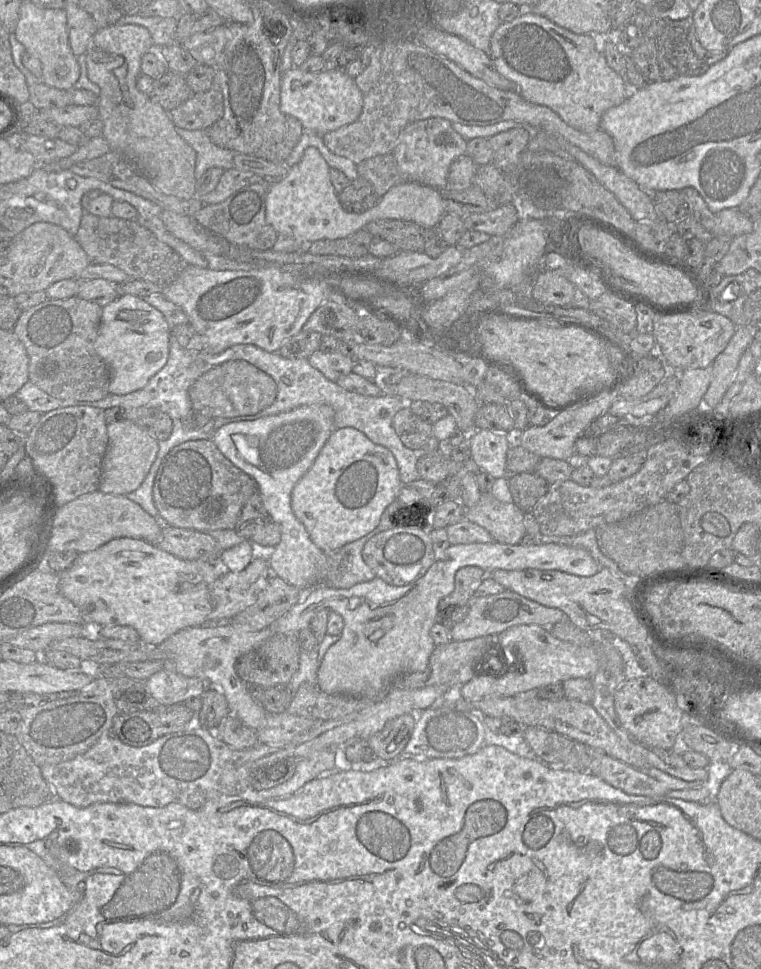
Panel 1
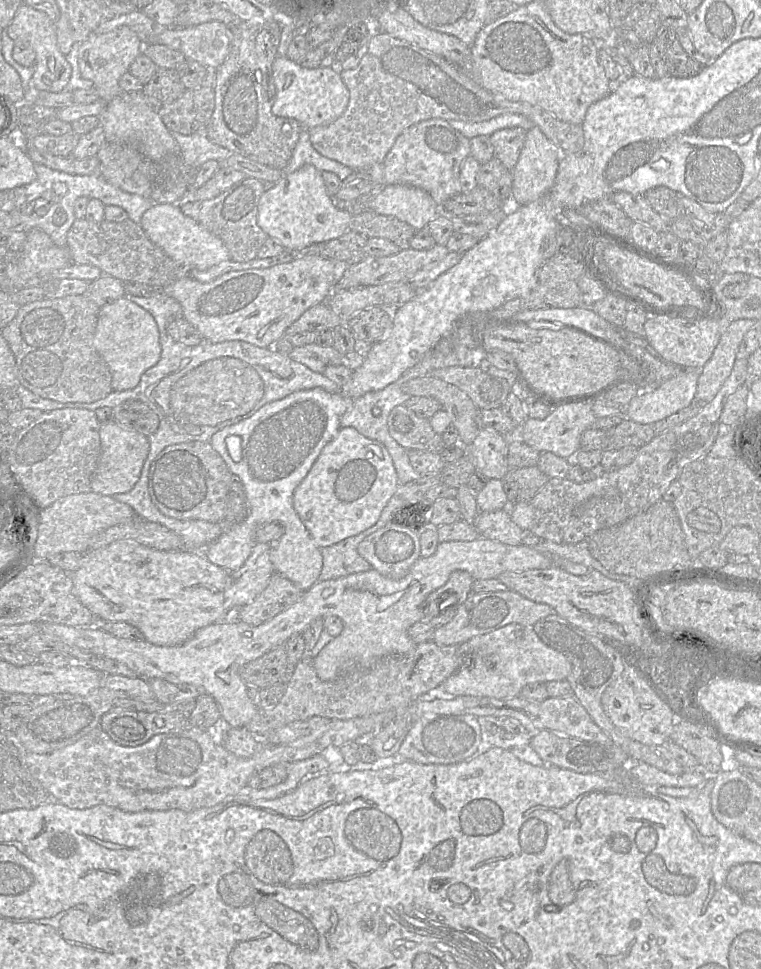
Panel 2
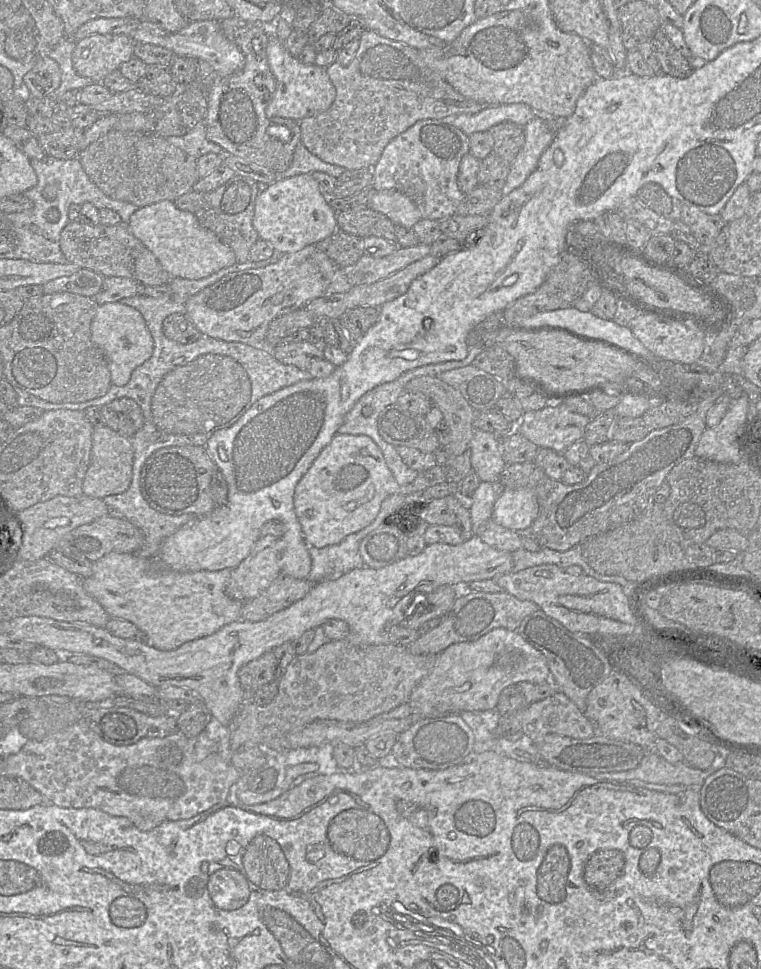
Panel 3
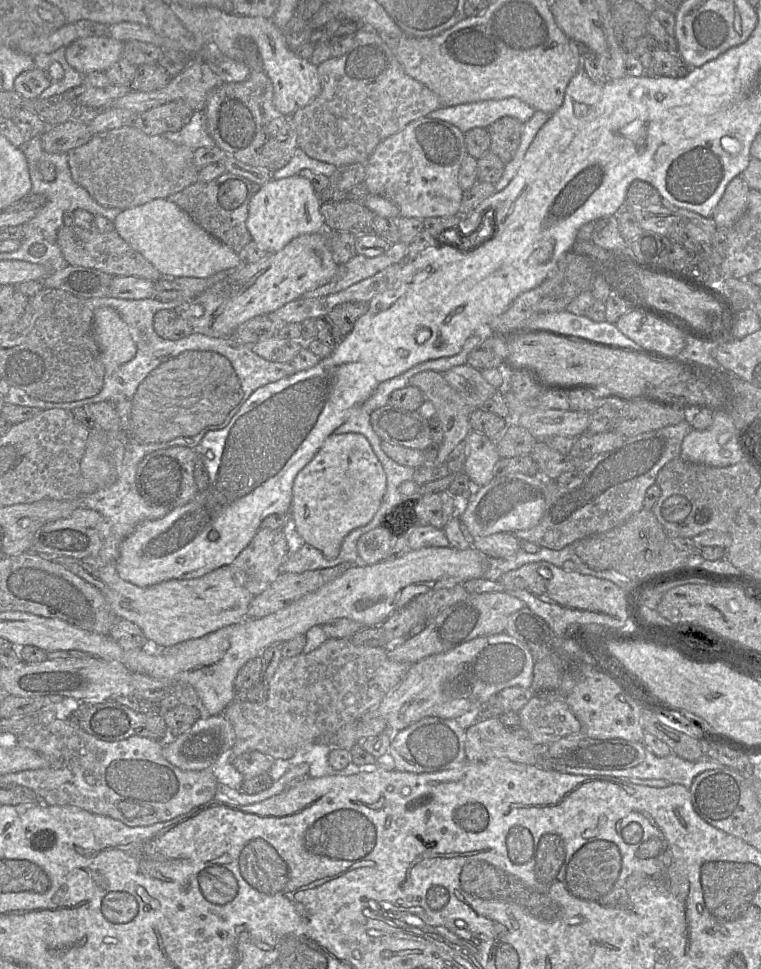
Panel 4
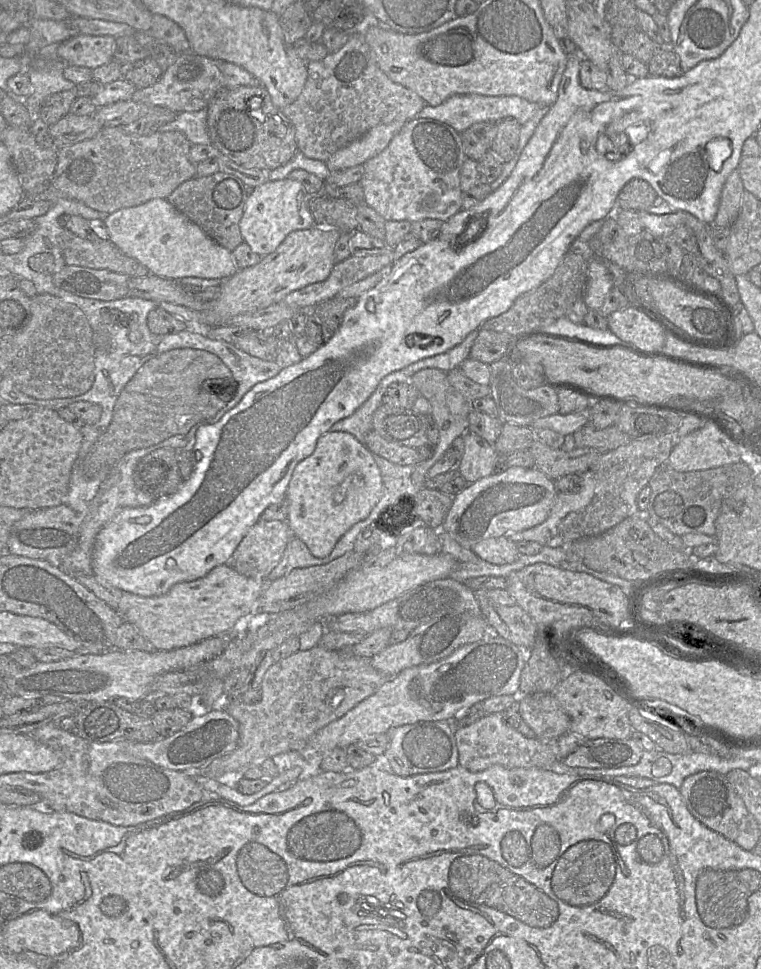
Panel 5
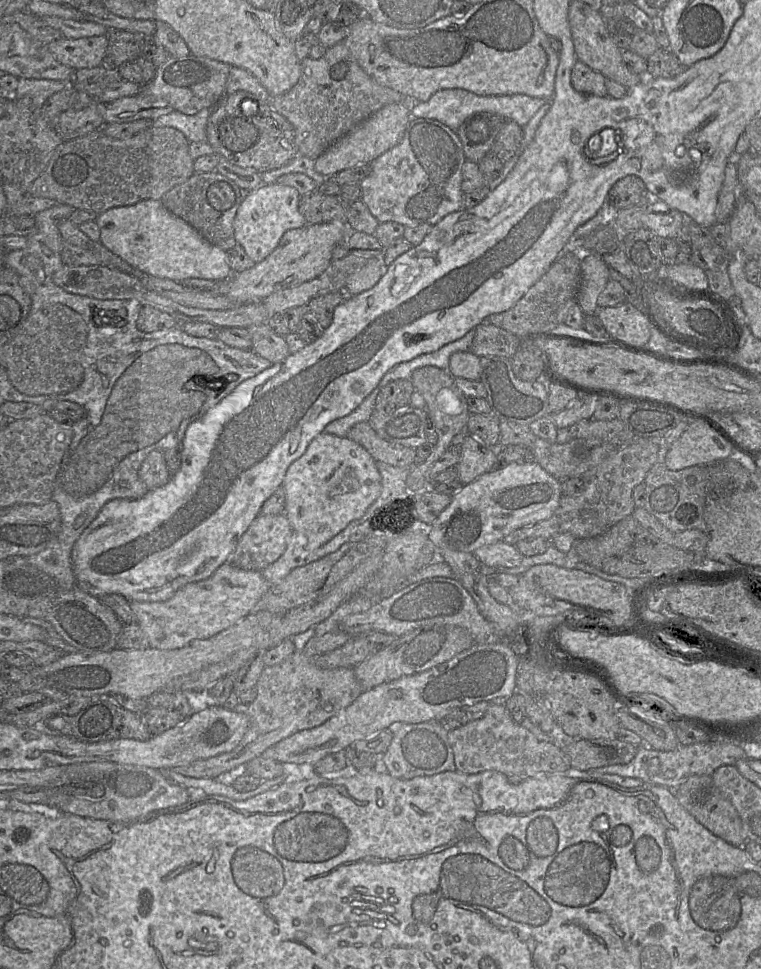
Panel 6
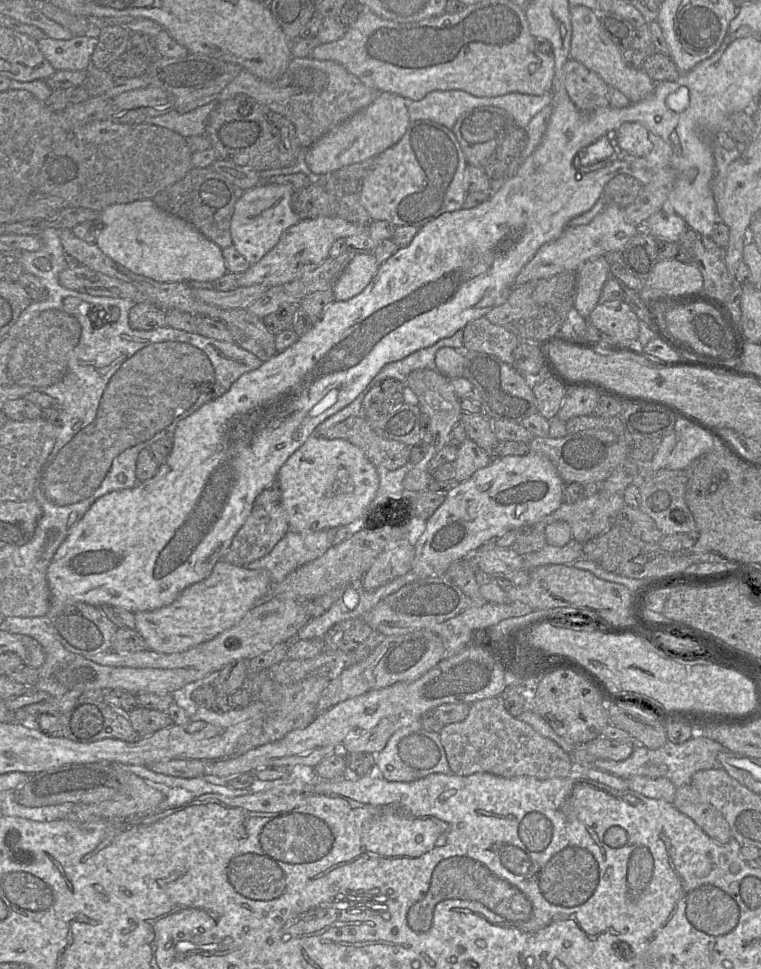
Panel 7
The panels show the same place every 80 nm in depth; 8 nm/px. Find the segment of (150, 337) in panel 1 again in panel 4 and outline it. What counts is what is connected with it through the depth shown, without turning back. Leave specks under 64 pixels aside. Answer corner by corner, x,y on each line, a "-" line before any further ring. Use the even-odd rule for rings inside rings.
97,308
93,314
92,332
101,351
105,370
115,371
134,358
136,344
127,324
115,309

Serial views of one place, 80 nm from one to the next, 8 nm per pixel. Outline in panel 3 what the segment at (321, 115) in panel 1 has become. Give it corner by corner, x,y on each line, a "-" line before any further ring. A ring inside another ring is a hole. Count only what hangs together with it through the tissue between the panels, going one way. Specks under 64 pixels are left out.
272,33
266,52
269,67
276,81
274,96
266,108
268,117
291,118
300,121
325,112
331,107
335,100
336,90
327,74
327,67
302,63
297,57
291,55
284,42

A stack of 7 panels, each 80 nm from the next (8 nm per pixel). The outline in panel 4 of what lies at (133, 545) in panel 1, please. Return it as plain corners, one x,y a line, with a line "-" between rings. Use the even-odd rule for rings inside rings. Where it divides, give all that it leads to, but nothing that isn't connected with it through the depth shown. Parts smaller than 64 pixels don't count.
109,562
98,570
104,582
103,595
118,619
125,619
141,628
148,640
159,647
171,647
178,643
200,638
223,627
241,622
247,617
252,594
235,579
230,566
222,566
198,578
172,579
149,587
139,587
123,580
115,562

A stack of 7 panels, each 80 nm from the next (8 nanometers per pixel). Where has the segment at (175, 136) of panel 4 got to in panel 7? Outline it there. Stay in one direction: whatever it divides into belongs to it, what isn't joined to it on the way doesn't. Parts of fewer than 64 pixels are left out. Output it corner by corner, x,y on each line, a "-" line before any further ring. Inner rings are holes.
211,101
189,112
180,113
175,109
146,119
145,123
168,128
184,138
206,134
207,119
218,101

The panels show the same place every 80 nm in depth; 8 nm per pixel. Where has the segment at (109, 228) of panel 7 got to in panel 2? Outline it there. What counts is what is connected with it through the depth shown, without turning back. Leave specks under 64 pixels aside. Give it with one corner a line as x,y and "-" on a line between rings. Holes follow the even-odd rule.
155,204
142,215
139,224
151,242
183,269
206,270
231,259
230,252
222,240
186,216
177,204

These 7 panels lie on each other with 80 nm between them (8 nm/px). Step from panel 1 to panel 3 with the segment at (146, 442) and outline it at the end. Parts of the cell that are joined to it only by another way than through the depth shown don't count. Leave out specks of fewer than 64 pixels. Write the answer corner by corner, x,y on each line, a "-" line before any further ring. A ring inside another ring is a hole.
105,425
94,427
91,459
82,484
83,495
103,499
125,492
131,483
132,465
133,447
130,439

